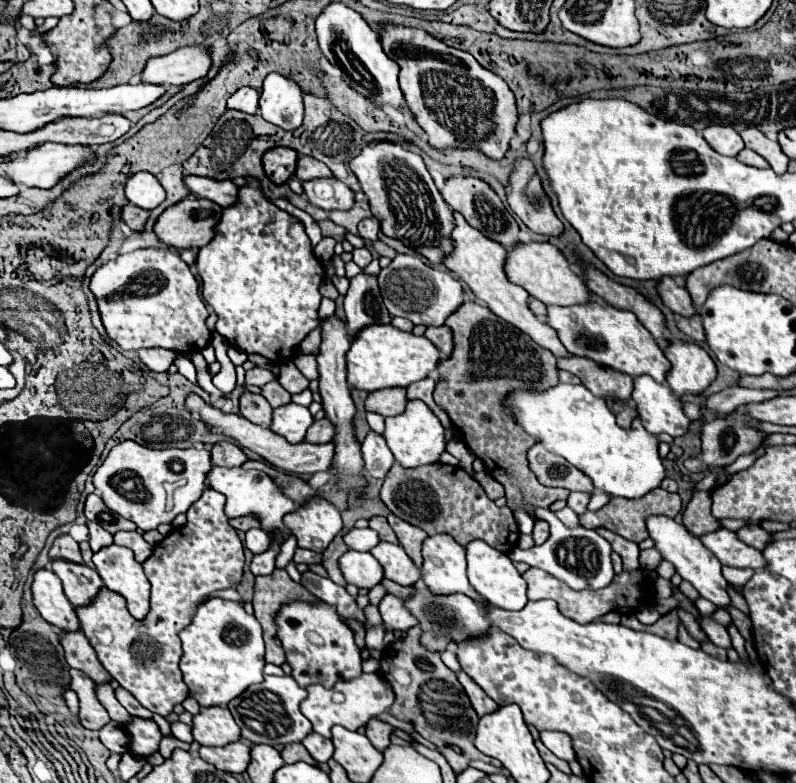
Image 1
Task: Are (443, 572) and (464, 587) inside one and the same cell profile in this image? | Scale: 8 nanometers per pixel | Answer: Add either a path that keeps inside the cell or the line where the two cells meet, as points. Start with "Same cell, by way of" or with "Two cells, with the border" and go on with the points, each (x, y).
Same cell, by way of (447, 581)

